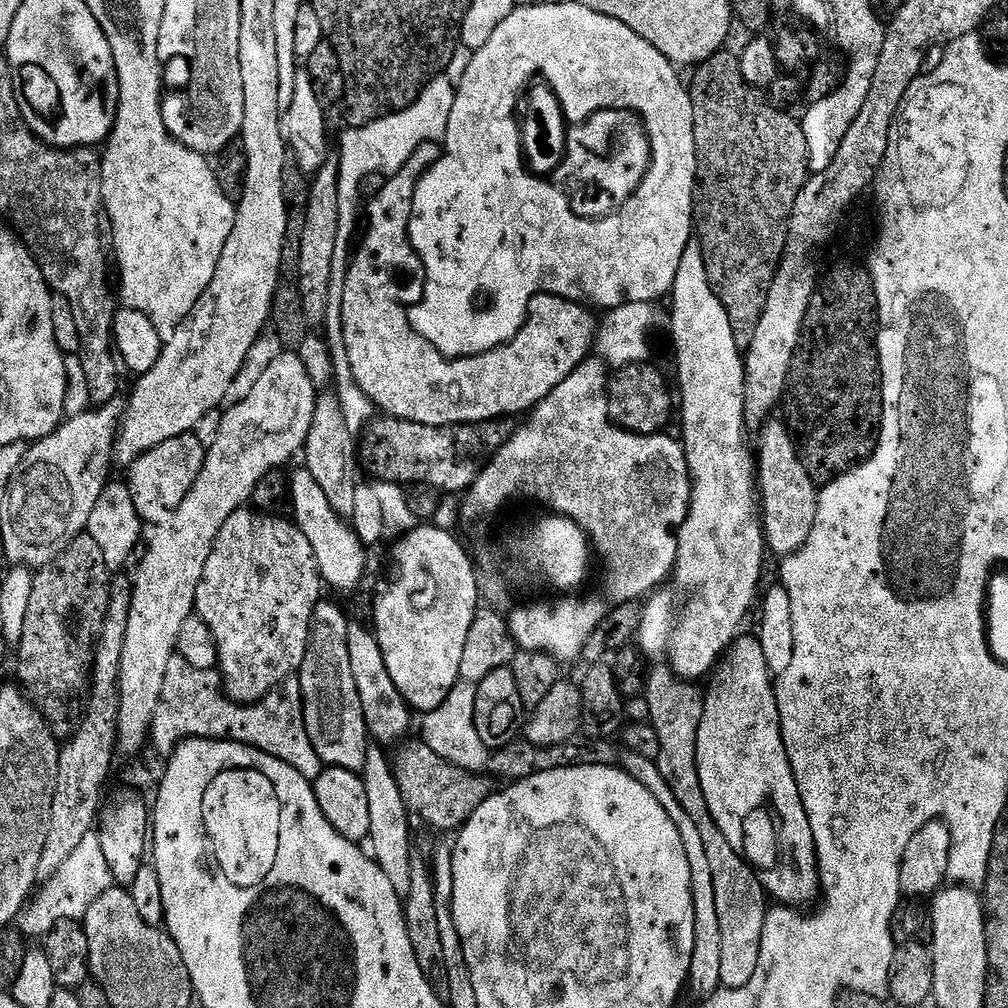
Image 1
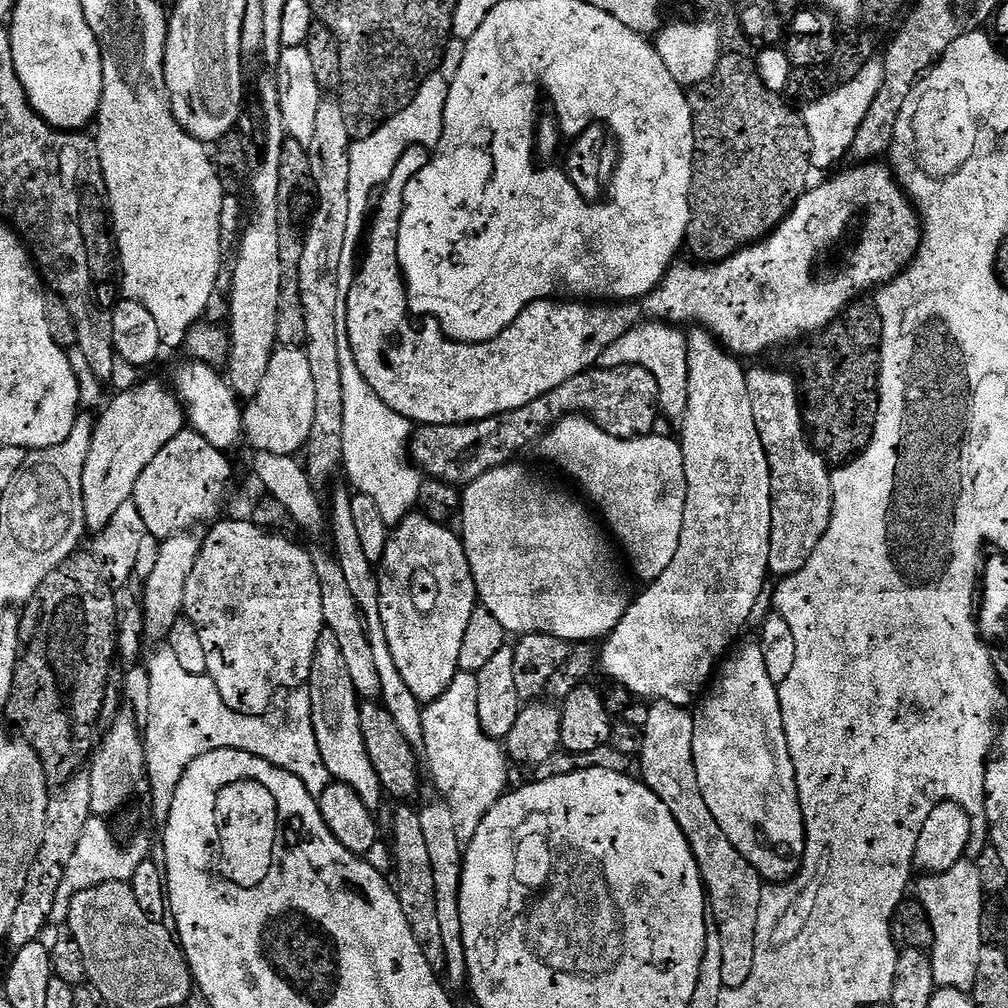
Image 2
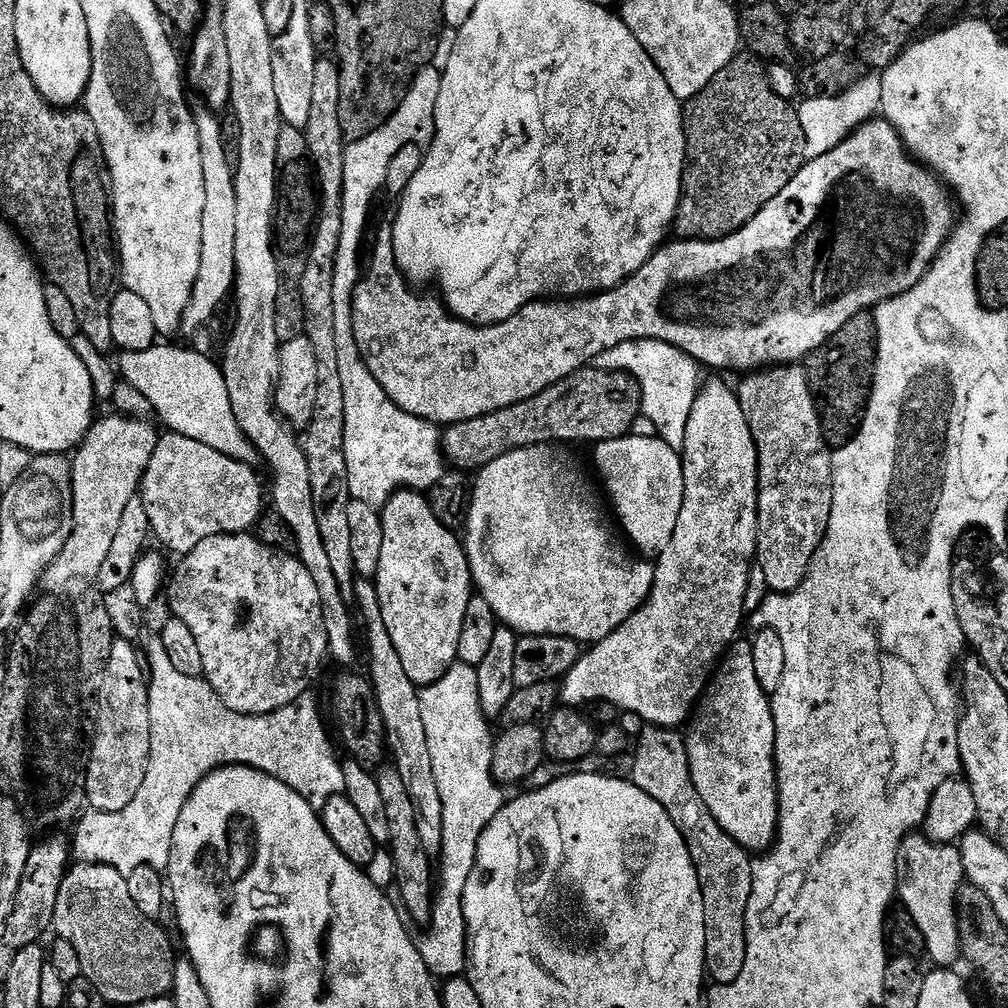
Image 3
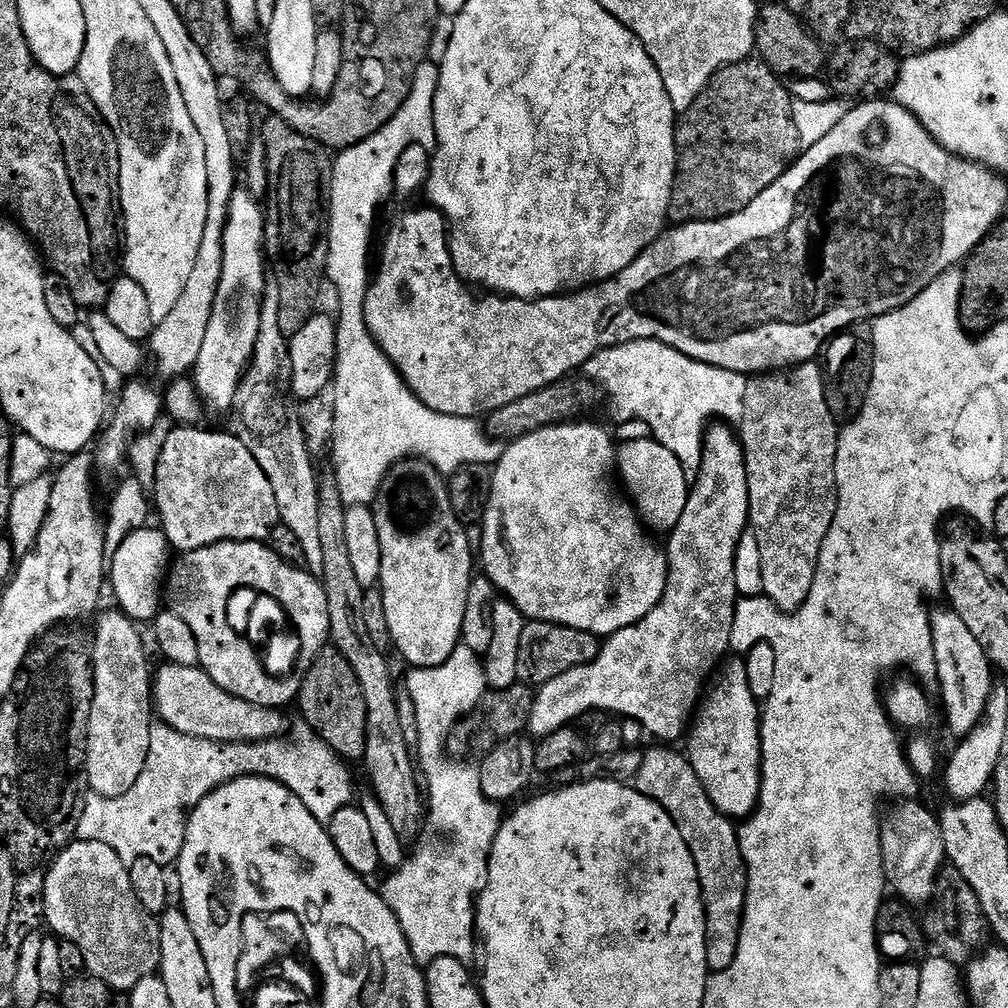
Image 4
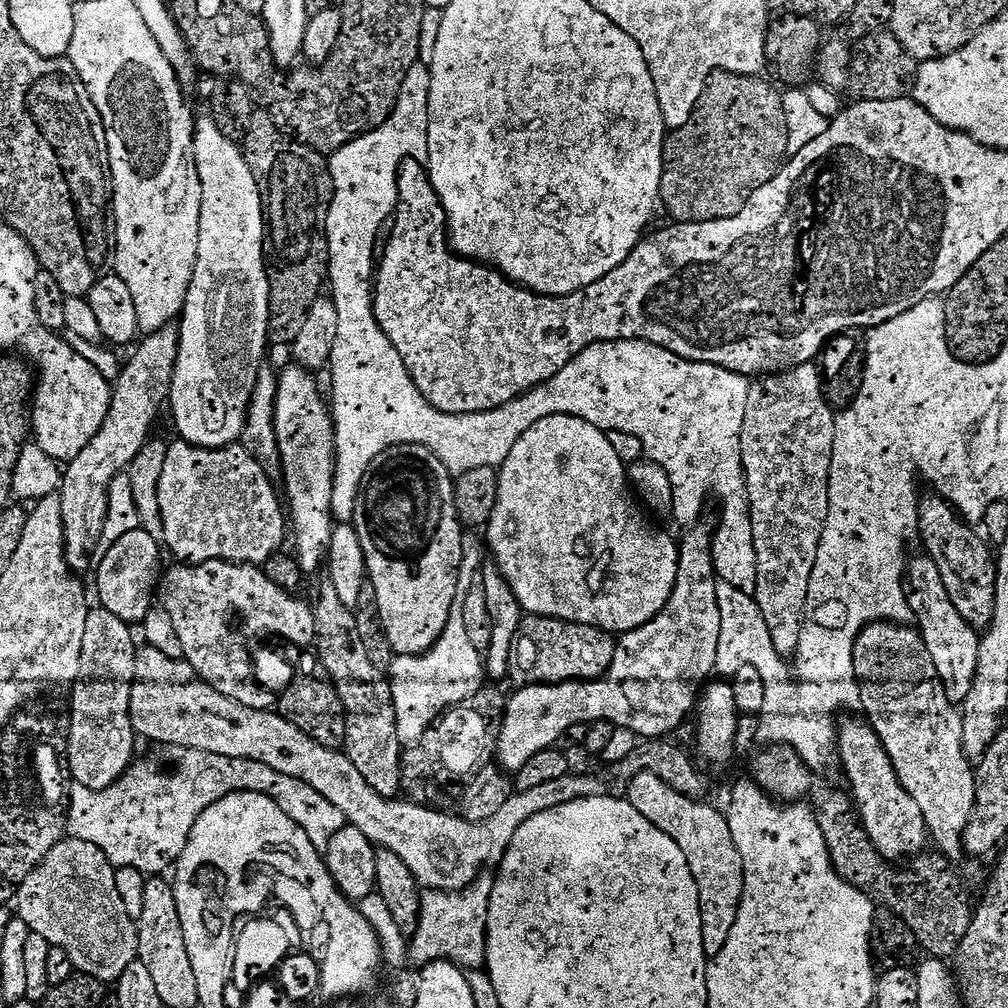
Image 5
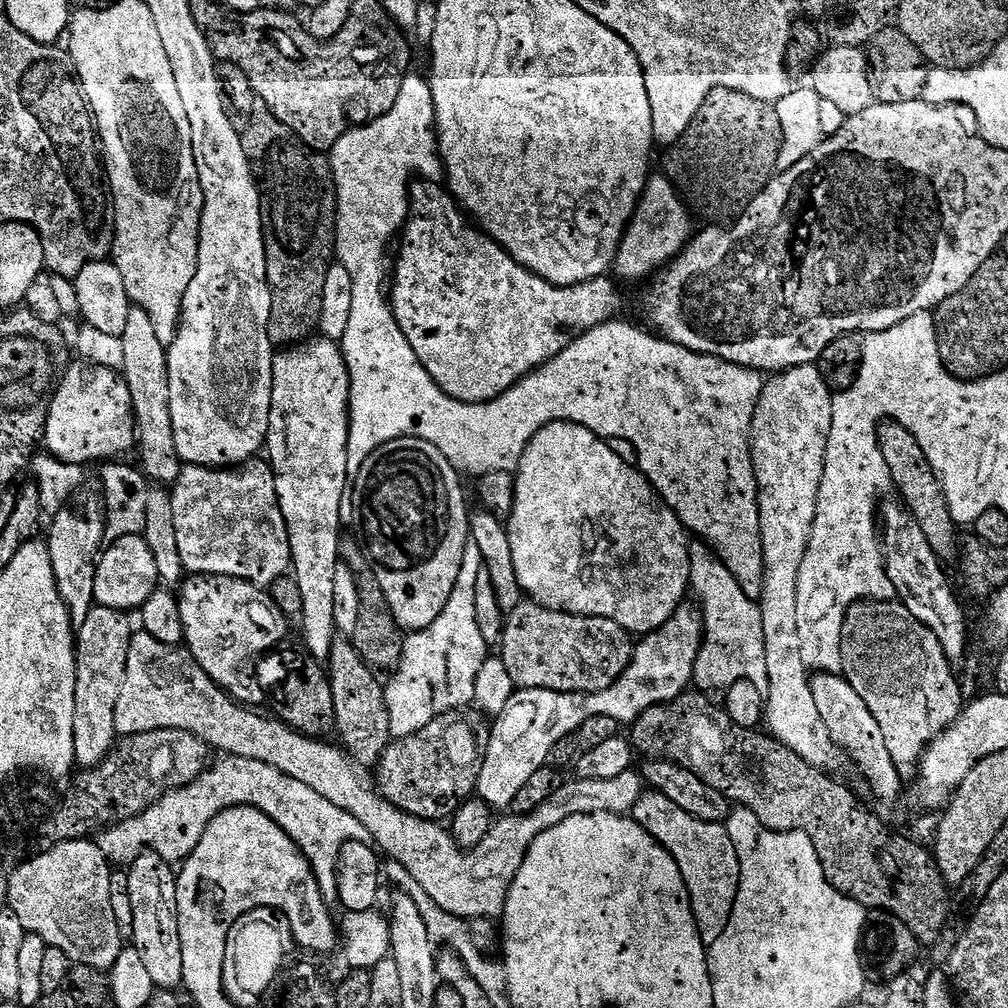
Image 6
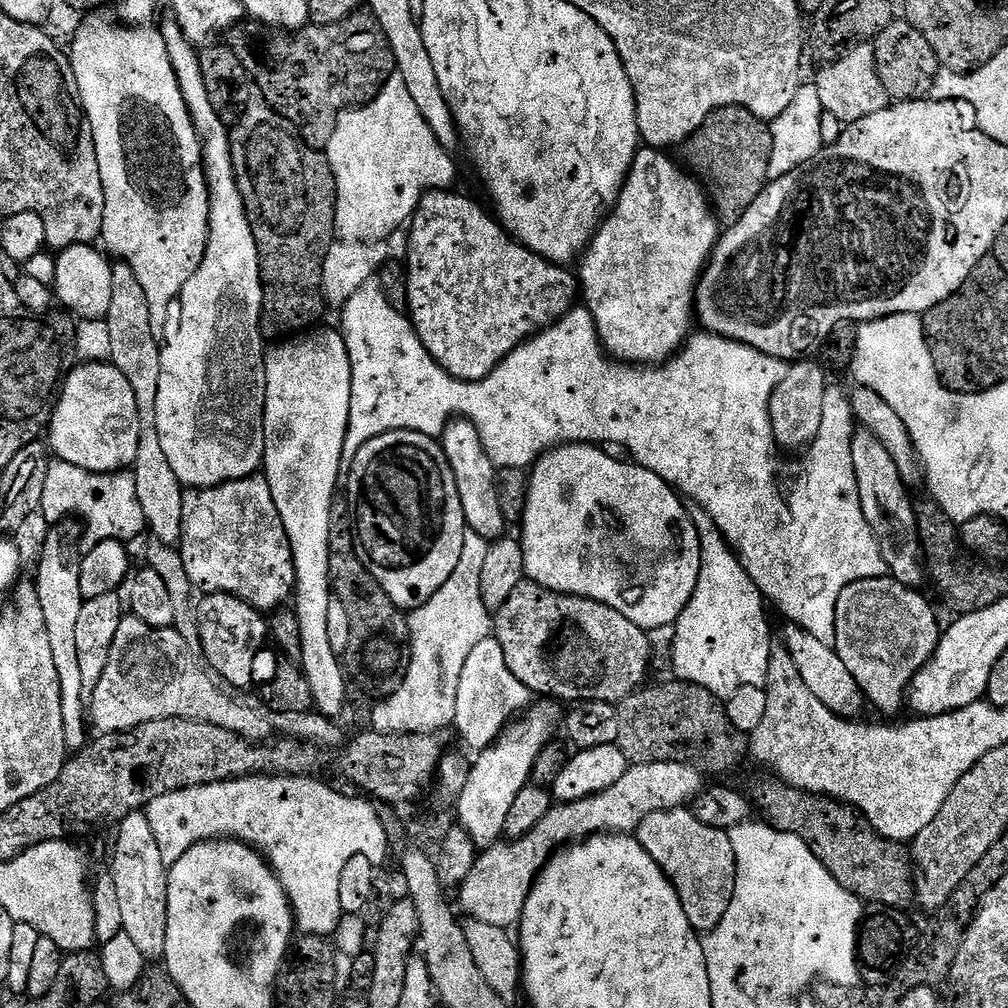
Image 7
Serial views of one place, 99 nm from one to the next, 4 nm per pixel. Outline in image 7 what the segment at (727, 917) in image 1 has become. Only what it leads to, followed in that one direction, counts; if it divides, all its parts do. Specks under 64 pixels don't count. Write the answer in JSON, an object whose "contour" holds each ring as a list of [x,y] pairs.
{"contour":[[[681,806],[646,814],[634,835],[674,886],[678,902],[682,902],[682,910],[686,910],[686,918],[690,918],[694,931],[698,934],[712,932],[726,916],[726,910],[730,910],[736,885],[734,846],[727,831],[698,822],[687,807]]]}

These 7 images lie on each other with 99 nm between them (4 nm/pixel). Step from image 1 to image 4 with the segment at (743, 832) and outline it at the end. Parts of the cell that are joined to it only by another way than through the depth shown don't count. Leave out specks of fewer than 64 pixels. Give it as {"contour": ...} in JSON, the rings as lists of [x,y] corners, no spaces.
{"contour":[[[725,659],[705,687],[686,732],[688,763],[704,793],[723,816],[747,818],[756,811],[760,800],[761,719],[762,708],[750,694],[743,659]]]}

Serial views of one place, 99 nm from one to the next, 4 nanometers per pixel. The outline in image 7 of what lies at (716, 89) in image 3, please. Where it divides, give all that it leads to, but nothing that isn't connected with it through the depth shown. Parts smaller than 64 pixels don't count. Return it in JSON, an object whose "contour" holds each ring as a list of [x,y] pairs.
{"contour":[[[720,108],[710,113],[700,129],[684,141],[683,163],[707,192],[721,225],[737,224],[742,214],[754,206],[754,198],[768,187],[771,150],[771,127],[745,108]]]}

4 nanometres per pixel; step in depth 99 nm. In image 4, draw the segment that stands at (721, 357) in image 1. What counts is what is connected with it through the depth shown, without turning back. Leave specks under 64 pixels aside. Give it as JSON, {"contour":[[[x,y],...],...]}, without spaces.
{"contour":[[[716,422],[704,433],[700,466],[688,490],[686,510],[682,510],[678,526],[674,526],[667,537],[668,577],[666,590],[658,606],[654,606],[654,610],[650,610],[650,614],[646,614],[646,618],[634,626],[618,630],[607,637],[601,643],[600,653],[590,663],[566,670],[566,674],[558,674],[558,678],[535,689],[526,727],[528,732],[533,732],[533,737],[548,736],[554,730],[567,728],[588,712],[613,712],[616,716],[625,716],[641,724],[650,735],[657,736],[660,742],[672,742],[668,740],[676,740],[679,736],[681,739],[685,735],[706,681],[730,652],[731,627],[738,599],[736,580],[732,576],[733,564],[736,561],[736,548],[750,528],[744,447],[737,433],[728,428],[731,427],[727,423]]]}

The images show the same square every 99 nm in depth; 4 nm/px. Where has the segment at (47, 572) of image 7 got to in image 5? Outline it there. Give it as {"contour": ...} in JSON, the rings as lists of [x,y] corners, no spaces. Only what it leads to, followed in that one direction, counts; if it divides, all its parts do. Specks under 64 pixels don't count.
{"contour":[[[170,323],[162,330],[147,333],[143,339],[135,345],[136,353],[128,362],[126,360],[120,376],[111,385],[112,401],[106,422],[102,422],[98,434],[86,442],[86,450],[67,461],[62,472],[58,495],[62,502],[64,557],[76,574],[84,574],[88,567],[93,567],[94,557],[101,547],[100,539],[103,541],[106,536],[110,486],[118,474],[129,471],[138,452],[146,446],[153,435],[152,427],[160,416],[160,407],[169,403],[172,394],[172,379],[180,349],[179,327]]]}

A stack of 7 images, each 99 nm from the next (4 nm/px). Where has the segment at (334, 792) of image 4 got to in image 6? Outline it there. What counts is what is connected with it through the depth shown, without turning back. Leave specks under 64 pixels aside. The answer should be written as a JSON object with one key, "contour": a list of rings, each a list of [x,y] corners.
{"contour":[[[227,754],[221,755],[219,759],[217,764],[216,761],[209,763],[197,780],[166,793],[161,800],[154,802],[154,806],[150,806],[144,812],[129,820],[121,820],[119,824],[105,827],[99,833],[101,836],[98,836],[98,843],[104,855],[117,865],[119,865],[118,863],[127,865],[135,860],[141,852],[151,850],[169,862],[183,862],[198,846],[208,823],[218,814],[222,814],[222,810],[250,806],[262,810],[262,814],[269,816],[300,847],[300,851],[303,852],[312,868],[312,873],[316,875],[316,885],[324,895],[325,901],[335,901],[337,899],[336,867],[338,866],[339,850],[351,840],[367,841],[369,835],[366,826],[362,826],[362,822],[358,822],[358,818],[354,818],[346,810],[338,810],[338,806],[334,806],[334,802],[326,802],[326,798],[322,798],[322,794],[318,794],[318,790],[310,790],[310,786],[298,782],[298,778],[290,778],[286,774],[282,774],[282,770],[274,770],[274,766],[266,766],[266,762],[254,762],[254,758],[238,758]]]}

